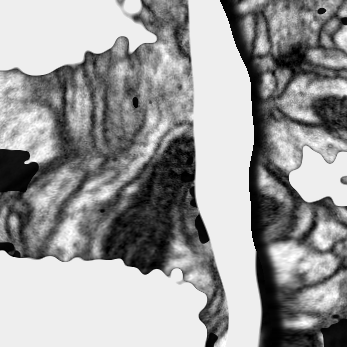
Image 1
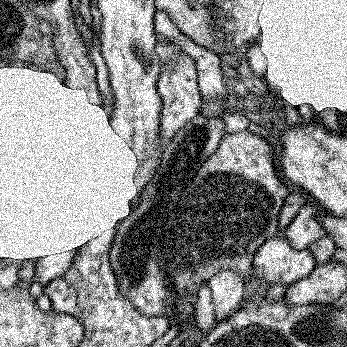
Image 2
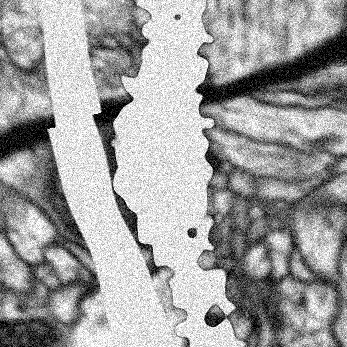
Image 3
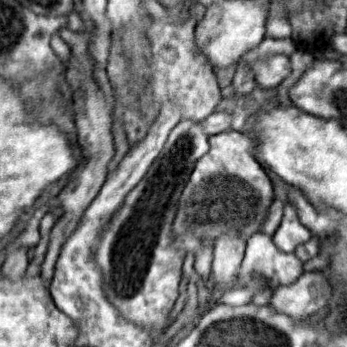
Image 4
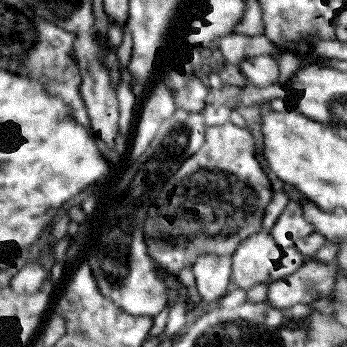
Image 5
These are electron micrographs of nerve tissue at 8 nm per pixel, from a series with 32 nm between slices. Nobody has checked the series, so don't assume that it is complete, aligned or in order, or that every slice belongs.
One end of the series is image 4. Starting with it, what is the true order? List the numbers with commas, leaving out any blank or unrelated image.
4, 1, 5, 3, 2

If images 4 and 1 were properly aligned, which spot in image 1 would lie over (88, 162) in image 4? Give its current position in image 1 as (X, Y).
(67, 157)

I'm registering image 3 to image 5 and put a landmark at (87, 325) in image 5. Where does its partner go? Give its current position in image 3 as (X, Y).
(22, 94)

